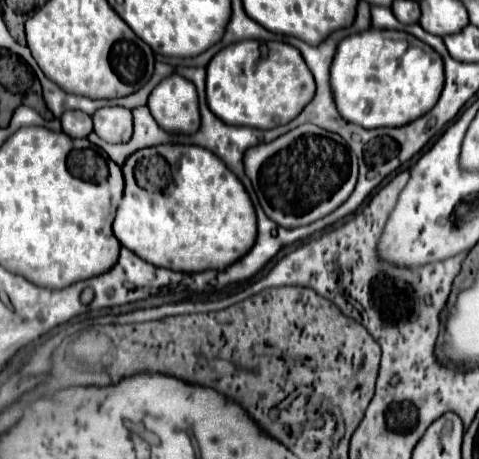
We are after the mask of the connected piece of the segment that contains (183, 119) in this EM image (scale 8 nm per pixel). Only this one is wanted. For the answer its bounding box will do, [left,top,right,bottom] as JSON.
[149,73,199,133]

